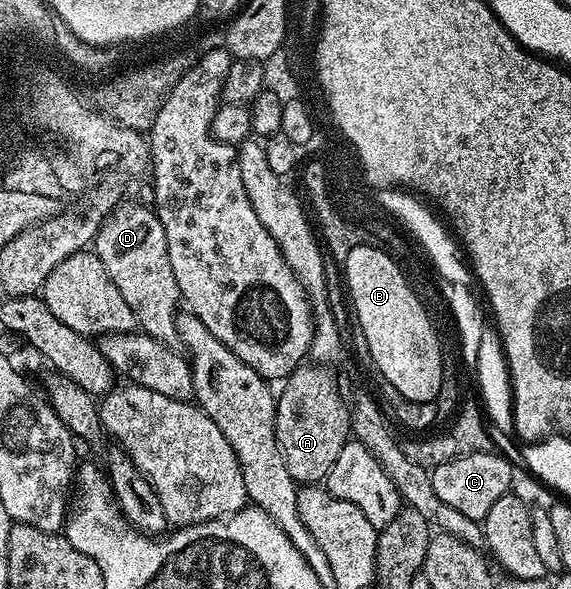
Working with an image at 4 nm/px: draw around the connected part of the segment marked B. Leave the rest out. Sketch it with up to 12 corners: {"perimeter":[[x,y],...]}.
{"perimeter":[[353,251],[342,270],[376,370],[435,403],[446,355],[396,267]]}

